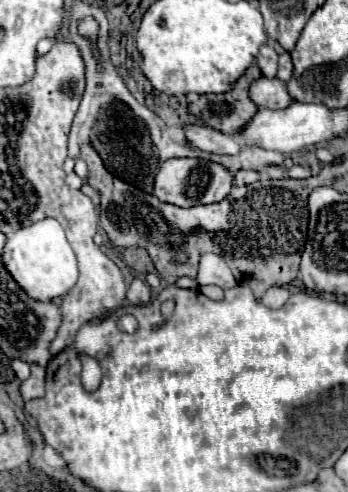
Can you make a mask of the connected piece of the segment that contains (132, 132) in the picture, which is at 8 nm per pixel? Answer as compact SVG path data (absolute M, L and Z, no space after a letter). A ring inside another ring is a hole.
M110 104L104 106L92 126L90 142L104 160L106 168L118 176L120 180L134 184L136 188L144 192L152 192L154 188L154 176L156 176L156 154L152 150L150 134L144 126L144 122L132 112L126 104ZM112 124L112 126L110 126Z

